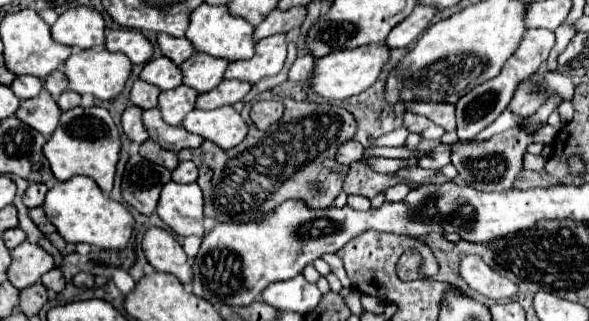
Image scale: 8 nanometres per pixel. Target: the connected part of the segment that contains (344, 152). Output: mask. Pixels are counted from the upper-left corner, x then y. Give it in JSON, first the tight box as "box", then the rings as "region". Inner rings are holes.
{"box":[335,139,365,165],"region":[[[351,139],[351,141],[345,141],[345,143],[337,149],[335,159],[337,159],[341,165],[351,165],[353,161],[357,161],[357,159],[363,157],[363,151],[365,151],[363,145]]]}

